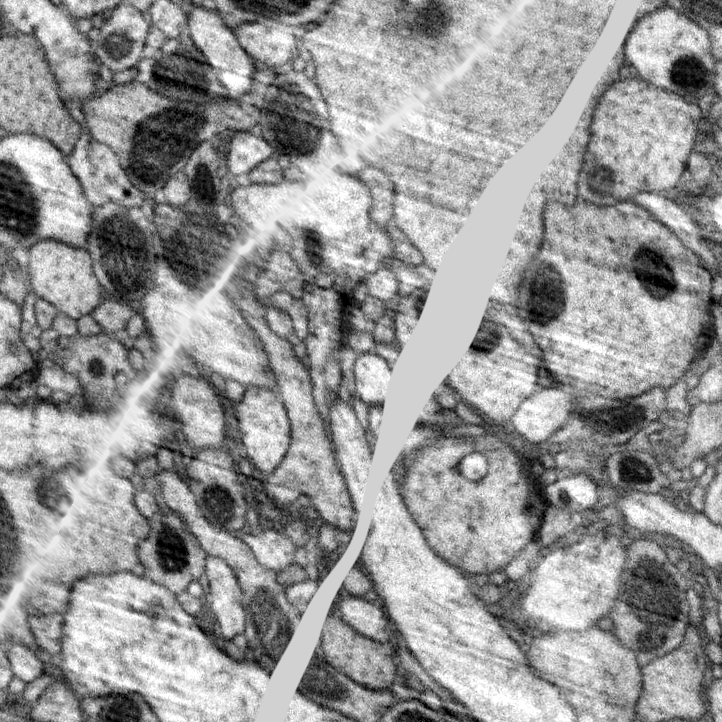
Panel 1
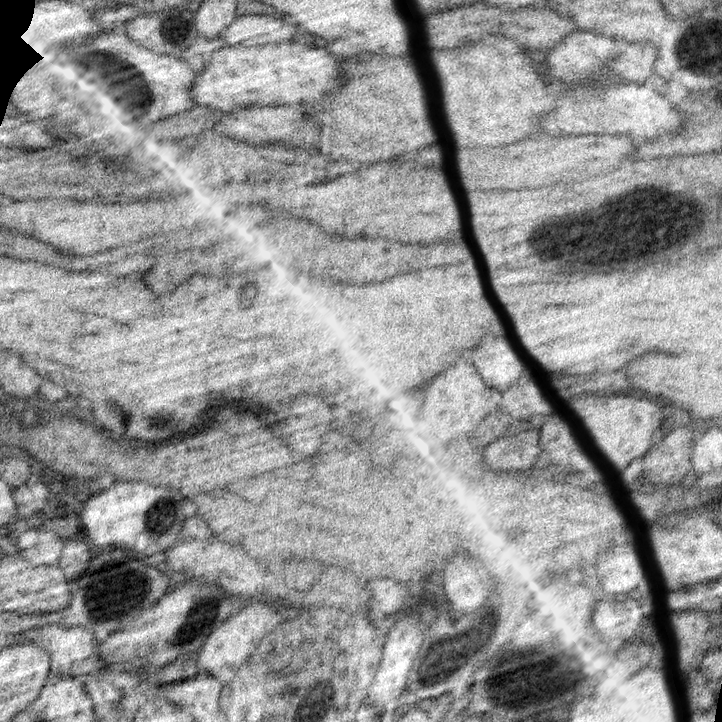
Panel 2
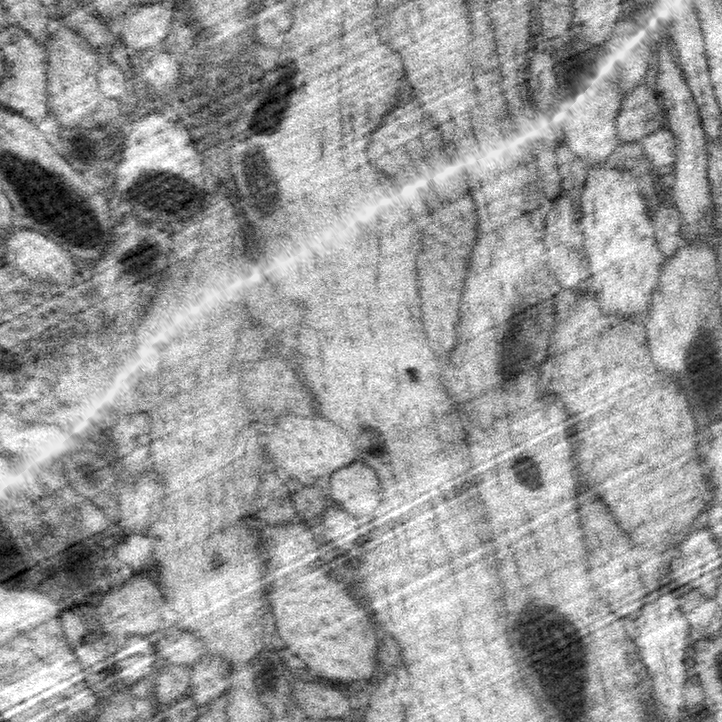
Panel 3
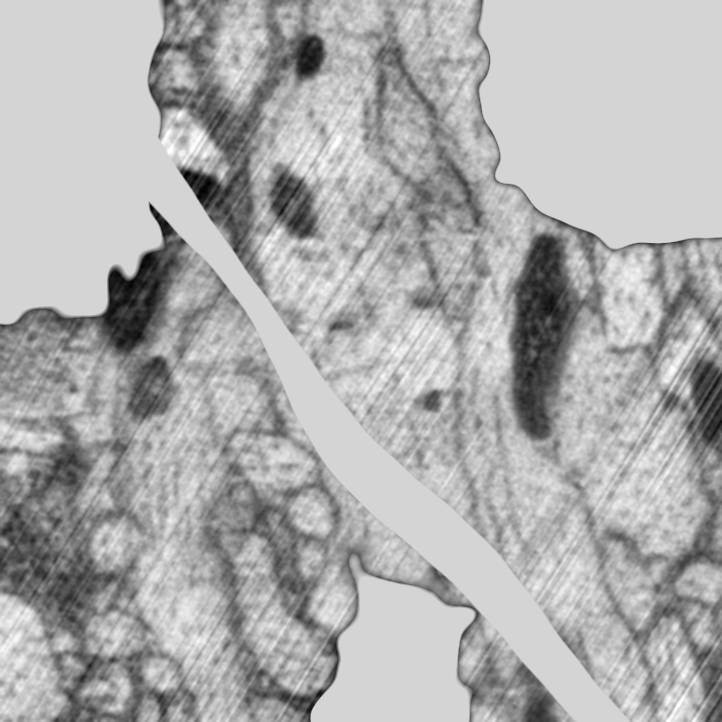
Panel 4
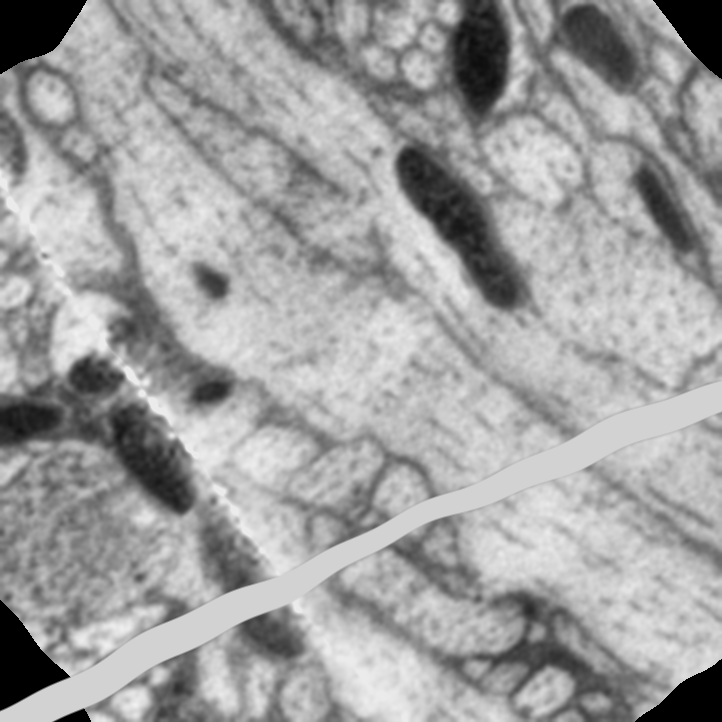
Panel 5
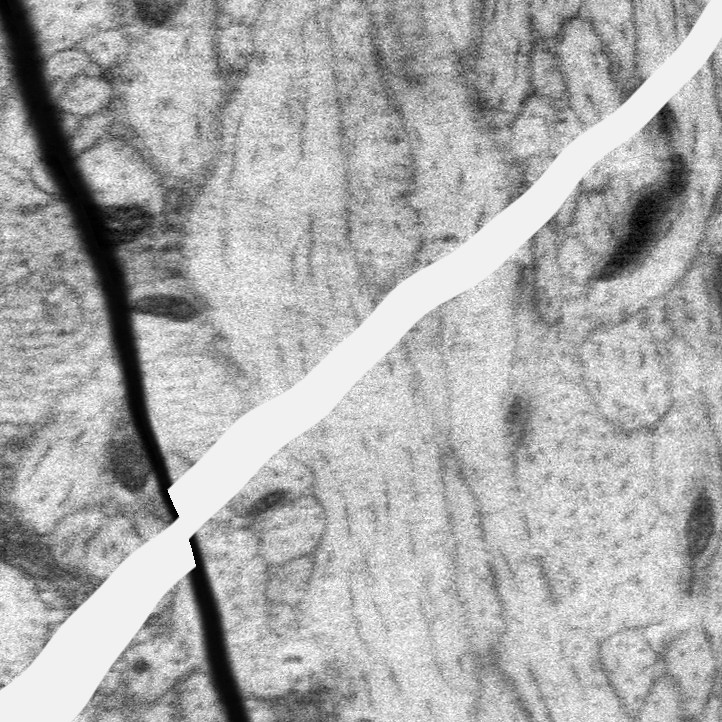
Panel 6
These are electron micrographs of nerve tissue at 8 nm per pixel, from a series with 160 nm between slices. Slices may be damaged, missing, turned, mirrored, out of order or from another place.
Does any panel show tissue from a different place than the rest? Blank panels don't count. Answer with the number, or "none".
1

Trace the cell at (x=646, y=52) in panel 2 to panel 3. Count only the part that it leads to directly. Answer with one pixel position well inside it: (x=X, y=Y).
(x=705, y=616)

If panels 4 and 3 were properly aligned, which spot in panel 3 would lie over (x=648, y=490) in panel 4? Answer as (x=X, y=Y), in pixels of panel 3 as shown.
(x=636, y=499)

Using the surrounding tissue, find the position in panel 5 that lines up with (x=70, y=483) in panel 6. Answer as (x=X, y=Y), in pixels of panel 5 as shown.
(x=235, y=683)

